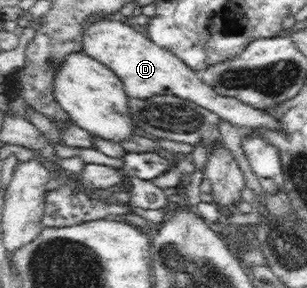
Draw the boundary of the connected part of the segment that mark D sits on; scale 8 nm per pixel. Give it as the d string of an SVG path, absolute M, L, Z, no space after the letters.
M107 17L93 23L82 35L83 53L101 62L113 72L123 82L128 98L144 100L157 95L174 95L216 113L222 120L239 126L242 130L262 127L276 131L280 129L280 122L272 118L266 110L255 109L238 102L234 97L218 95L214 88L203 83L197 73L178 60L178 57L146 39L142 33L128 27L128 23L120 23L119 17Z

